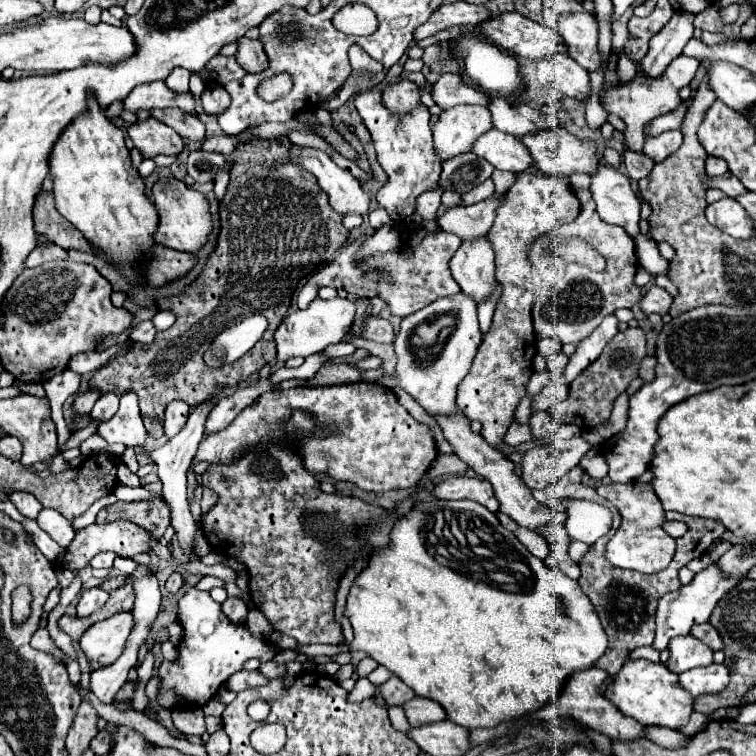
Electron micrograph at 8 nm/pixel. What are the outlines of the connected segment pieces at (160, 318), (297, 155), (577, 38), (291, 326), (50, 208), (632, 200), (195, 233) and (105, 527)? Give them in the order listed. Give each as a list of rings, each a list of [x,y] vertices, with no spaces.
[[[157,311],[152,318],[153,323],[155,323],[155,328],[159,331],[165,331],[169,329],[173,323],[175,323],[175,317],[171,315],[171,311]]]
[[[293,145],[291,153],[297,165],[301,165],[317,177],[319,187],[327,193],[331,207],[339,215],[365,215],[369,211],[371,197],[363,191],[361,183],[349,171],[337,167],[325,151]]]
[[[567,13],[557,19],[555,29],[563,35],[569,55],[589,73],[601,65],[601,53],[597,45],[597,21],[589,13]]]
[[[315,297],[311,305],[305,311],[293,311],[283,319],[283,323],[275,331],[275,343],[277,343],[277,357],[281,361],[287,361],[289,357],[309,357],[313,353],[323,351],[325,347],[343,341],[347,335],[351,323],[355,317],[355,303],[351,299],[329,299],[323,301]]]
[[[45,193],[35,201],[33,219],[35,219],[37,235],[45,237],[47,241],[63,249],[77,249],[77,251],[91,253],[91,245],[87,243],[87,239],[55,209],[51,195]]]
[[[599,165],[591,177],[593,201],[605,223],[625,227],[635,237],[639,233],[641,201],[631,187],[631,179],[609,165]]]
[[[175,177],[159,179],[153,187],[153,203],[159,211],[159,229],[155,233],[155,241],[159,245],[175,249],[175,251],[197,253],[207,243],[209,233],[213,229],[213,217],[203,193],[187,187]]]
[[[113,521],[113,523],[103,523],[103,525],[93,523],[89,527],[83,527],[77,531],[73,543],[69,545],[67,553],[63,555],[63,567],[69,571],[79,571],[87,567],[89,561],[103,551],[113,551],[119,557],[133,557],[137,553],[147,553],[149,551],[149,531],[129,521]]]

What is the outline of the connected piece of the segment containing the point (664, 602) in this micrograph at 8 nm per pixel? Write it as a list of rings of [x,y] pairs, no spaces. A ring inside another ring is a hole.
[[[711,565],[707,567],[705,571],[697,573],[695,579],[689,583],[689,585],[683,585],[679,591],[675,593],[667,593],[659,599],[659,609],[657,609],[657,635],[655,635],[655,641],[653,641],[653,649],[655,651],[663,651],[667,649],[667,643],[669,639],[677,637],[677,635],[689,635],[691,627],[695,623],[705,623],[709,621],[715,605],[719,603],[719,599],[729,591],[733,589],[741,579],[725,579],[721,569],[717,565]]]

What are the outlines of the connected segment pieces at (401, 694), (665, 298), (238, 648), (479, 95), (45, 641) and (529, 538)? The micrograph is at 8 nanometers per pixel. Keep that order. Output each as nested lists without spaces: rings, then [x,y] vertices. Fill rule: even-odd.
[[[391,677],[385,685],[381,685],[379,687],[379,691],[381,691],[381,695],[385,697],[385,701],[389,703],[389,705],[403,705],[403,703],[407,703],[409,699],[413,699],[415,697],[415,693],[411,691],[411,687],[407,687],[399,677]]]
[[[651,287],[639,301],[639,307],[645,315],[651,315],[651,313],[659,313],[659,315],[665,315],[669,313],[669,307],[671,307],[671,301],[673,297],[661,289],[661,287]]]
[[[189,589],[179,601],[179,623],[185,629],[183,641],[179,645],[179,661],[163,661],[159,667],[161,691],[175,689],[177,695],[183,695],[183,701],[205,705],[219,687],[237,671],[243,669],[243,663],[257,657],[261,661],[273,659],[273,647],[261,639],[255,639],[245,625],[231,623],[223,613],[221,605],[211,599],[209,593],[199,589]]]
[[[443,73],[439,77],[439,81],[433,85],[433,101],[441,109],[451,109],[457,105],[483,105],[483,107],[487,107],[489,95],[465,85],[459,75]]]
[[[41,627],[41,629],[35,631],[35,635],[33,635],[33,639],[31,639],[31,645],[33,645],[35,649],[41,649],[41,651],[57,657],[59,663],[63,663],[63,659],[65,659],[63,651],[61,651],[59,647],[55,647],[55,643],[51,641],[51,637],[49,637],[49,633],[47,633],[45,627]]]
[[[517,527],[513,533],[515,533],[515,537],[517,537],[525,547],[527,547],[527,551],[529,551],[531,555],[539,557],[541,561],[545,561],[545,559],[549,557],[551,547],[549,547],[549,543],[547,543],[545,537],[537,535],[537,533],[529,531],[529,529],[521,529],[521,527]]]

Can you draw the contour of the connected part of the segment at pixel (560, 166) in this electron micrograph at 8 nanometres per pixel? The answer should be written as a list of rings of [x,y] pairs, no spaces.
[[[557,127],[553,131],[539,131],[535,135],[527,135],[521,137],[521,141],[529,147],[533,159],[535,159],[535,167],[543,173],[549,175],[561,175],[561,177],[569,177],[573,173],[593,173],[593,167],[597,167],[599,157],[597,157],[597,141],[595,139],[581,139],[571,135],[569,131],[565,131],[563,127]]]

